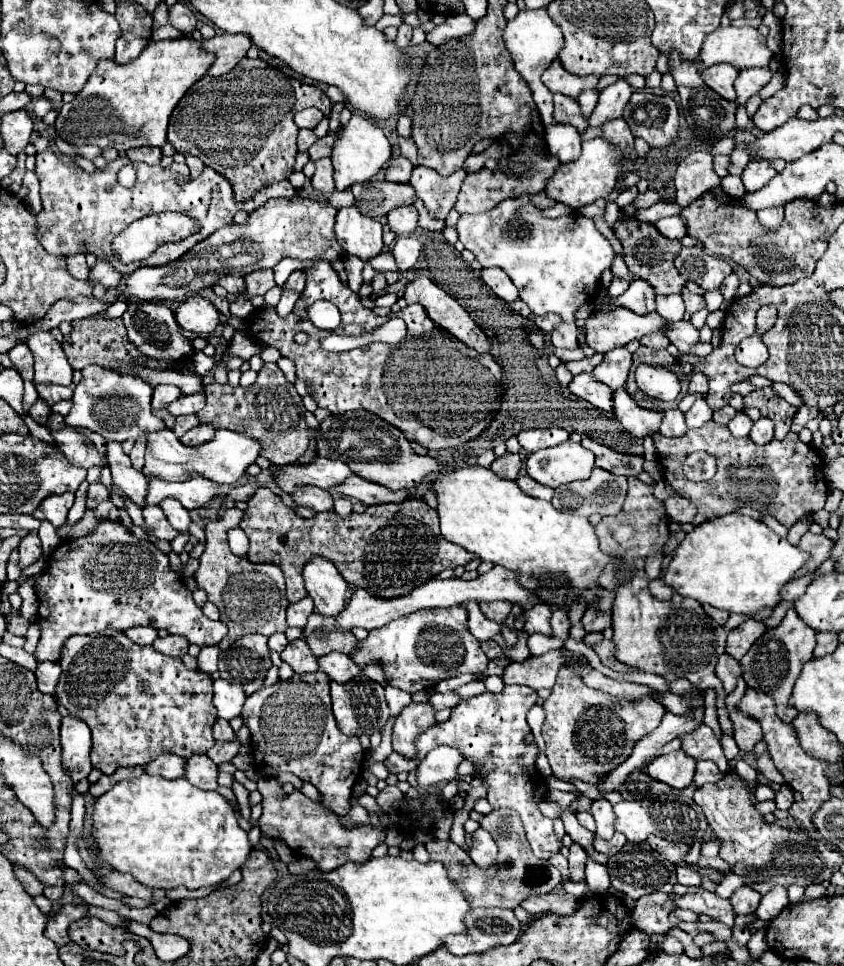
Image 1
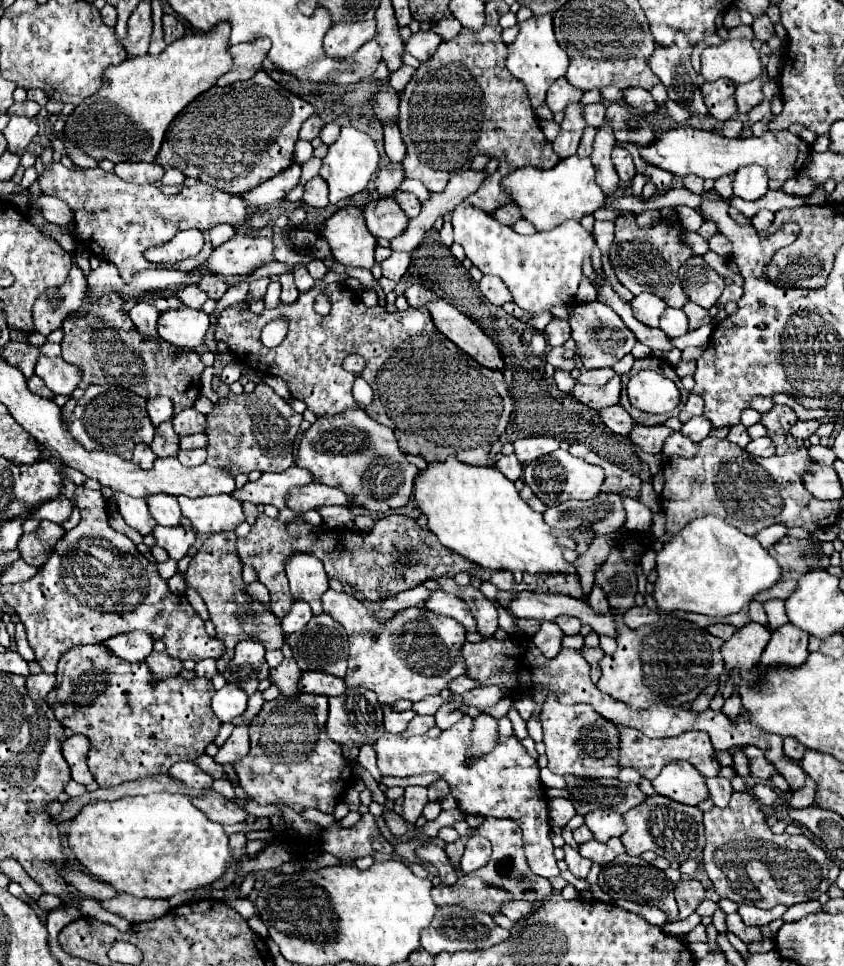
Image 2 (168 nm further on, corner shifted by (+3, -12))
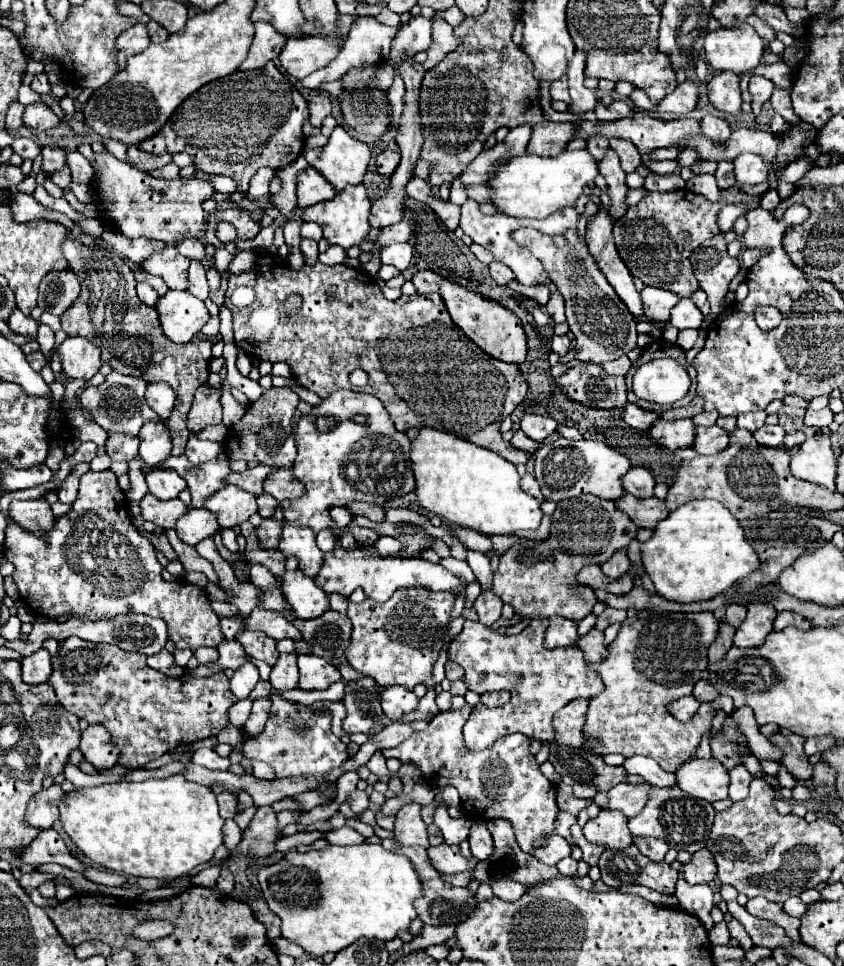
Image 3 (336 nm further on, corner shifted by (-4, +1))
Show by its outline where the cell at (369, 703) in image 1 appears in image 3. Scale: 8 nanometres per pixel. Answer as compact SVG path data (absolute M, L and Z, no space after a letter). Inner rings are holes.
M364 677L360 681L348 681L342 701L346 705L344 731L348 735L352 733L376 735L378 731L394 723L384 715L378 699L376 681L370 677Z

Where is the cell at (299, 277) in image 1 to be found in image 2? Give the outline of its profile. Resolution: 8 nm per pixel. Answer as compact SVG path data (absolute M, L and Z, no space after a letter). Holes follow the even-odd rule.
M297 264L297 266L295 266L293 278L295 278L295 286L297 286L299 292L307 292L307 290L315 284L313 276L307 272L307 268L305 268L303 264Z

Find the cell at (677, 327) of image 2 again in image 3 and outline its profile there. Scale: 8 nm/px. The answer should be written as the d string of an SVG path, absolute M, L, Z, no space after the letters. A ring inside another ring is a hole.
M680 299L680 303L674 307L670 323L678 329L700 329L704 315L690 299Z

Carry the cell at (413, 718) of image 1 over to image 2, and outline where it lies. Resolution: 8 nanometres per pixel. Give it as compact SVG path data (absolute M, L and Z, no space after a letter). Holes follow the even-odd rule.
M383 706L385 710L385 730L387 732L395 732L395 734L403 734L409 726L409 722L415 718L413 710L405 710L405 712L395 712L391 706Z

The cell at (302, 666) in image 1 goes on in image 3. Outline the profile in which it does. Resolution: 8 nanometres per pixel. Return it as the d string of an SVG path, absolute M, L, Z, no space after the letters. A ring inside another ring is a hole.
M282 653L272 667L270 685L274 689L296 689L298 687L298 667L296 667L296 653Z

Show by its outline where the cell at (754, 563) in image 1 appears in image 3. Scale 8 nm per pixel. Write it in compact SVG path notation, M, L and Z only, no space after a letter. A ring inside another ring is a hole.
M712 499L690 501L672 511L654 527L650 541L640 549L644 571L656 585L656 593L678 603L712 599L758 569L758 555L754 555L738 521Z

